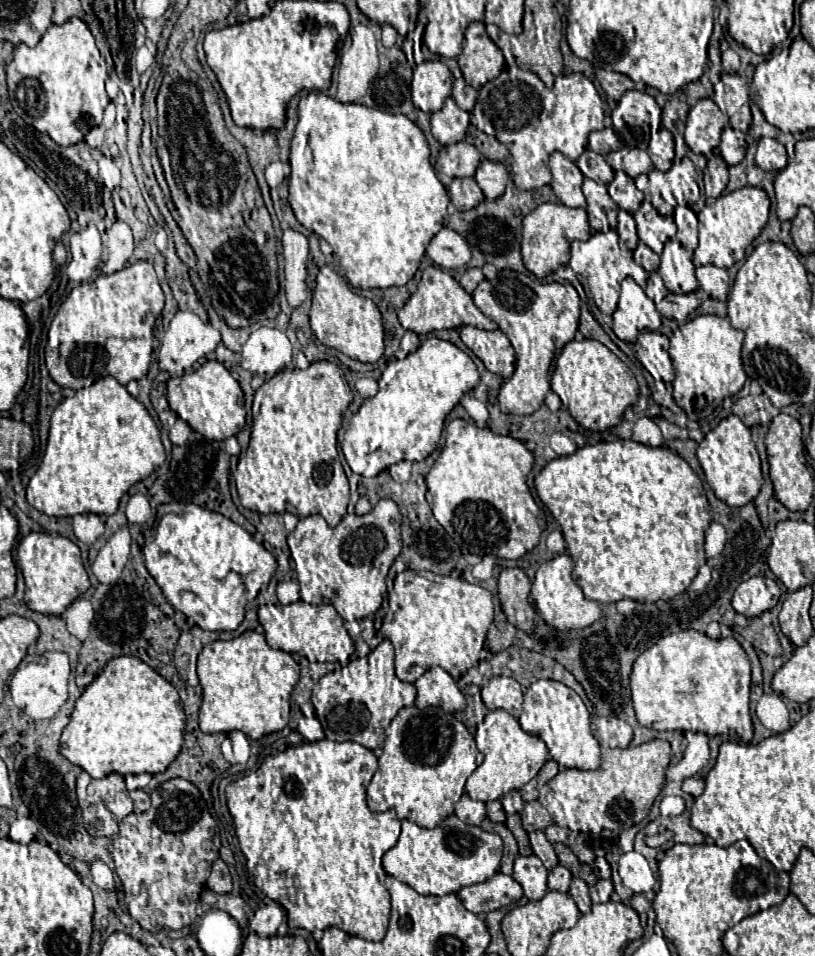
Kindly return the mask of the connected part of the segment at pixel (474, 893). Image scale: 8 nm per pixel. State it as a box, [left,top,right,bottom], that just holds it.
[458,872,522,914]

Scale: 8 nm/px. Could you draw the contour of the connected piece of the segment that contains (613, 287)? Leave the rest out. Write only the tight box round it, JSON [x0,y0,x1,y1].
[568,232,648,314]

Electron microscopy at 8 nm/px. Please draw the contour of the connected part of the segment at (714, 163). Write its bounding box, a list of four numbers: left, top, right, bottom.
[704,158,728,198]

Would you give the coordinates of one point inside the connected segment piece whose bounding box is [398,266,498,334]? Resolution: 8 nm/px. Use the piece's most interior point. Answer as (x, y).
(440, 303)

